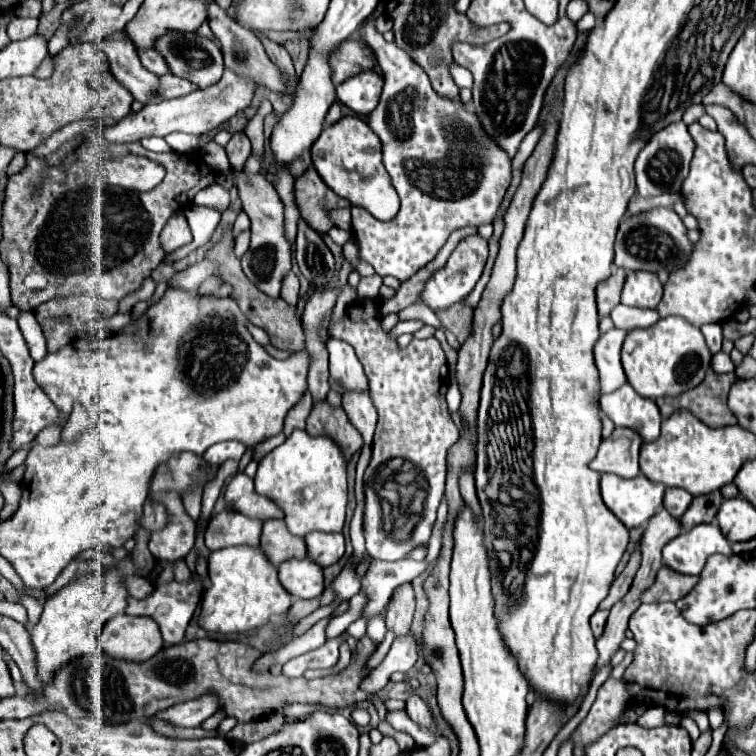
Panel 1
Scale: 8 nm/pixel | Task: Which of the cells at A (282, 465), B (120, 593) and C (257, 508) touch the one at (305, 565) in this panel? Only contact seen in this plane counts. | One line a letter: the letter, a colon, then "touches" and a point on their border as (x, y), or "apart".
A: apart
B: apart
C: apart

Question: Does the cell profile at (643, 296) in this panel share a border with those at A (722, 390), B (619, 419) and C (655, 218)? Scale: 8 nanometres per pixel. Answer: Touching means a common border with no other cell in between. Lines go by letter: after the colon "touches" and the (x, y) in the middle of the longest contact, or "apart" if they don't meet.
A: apart
B: apart
C: touches (642, 270)

